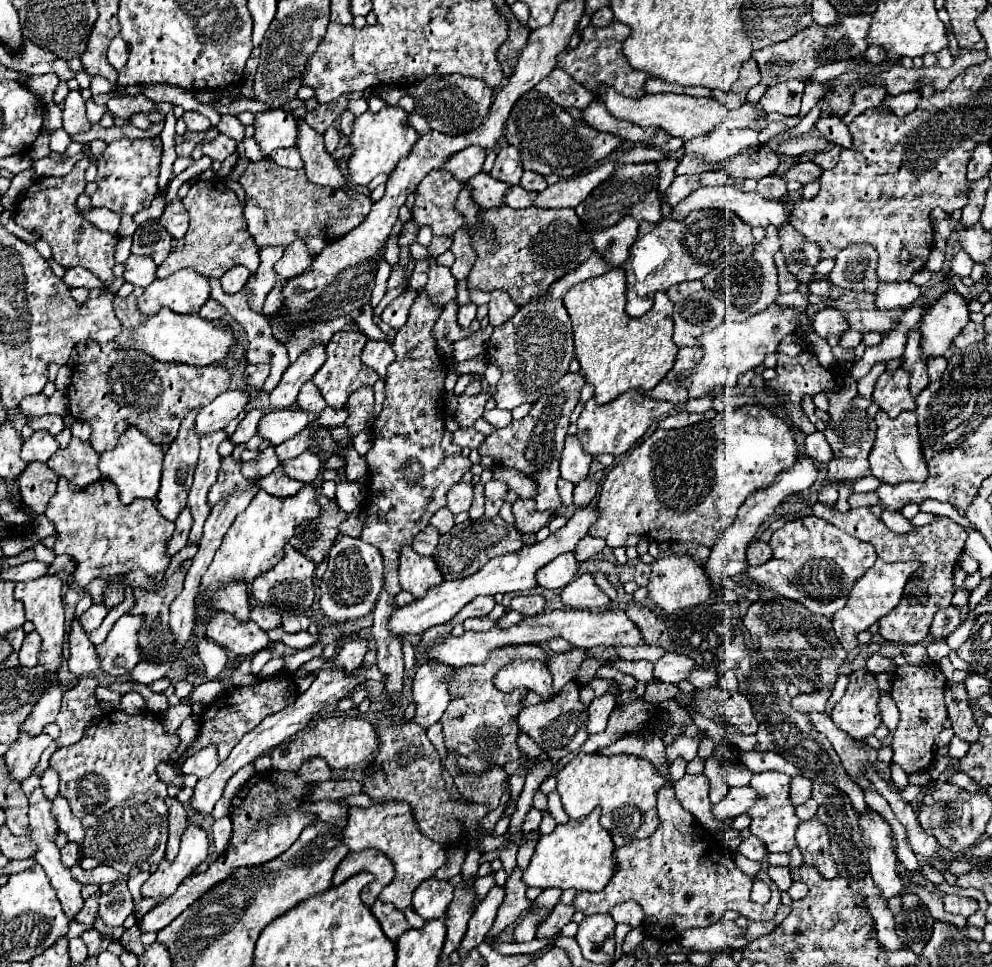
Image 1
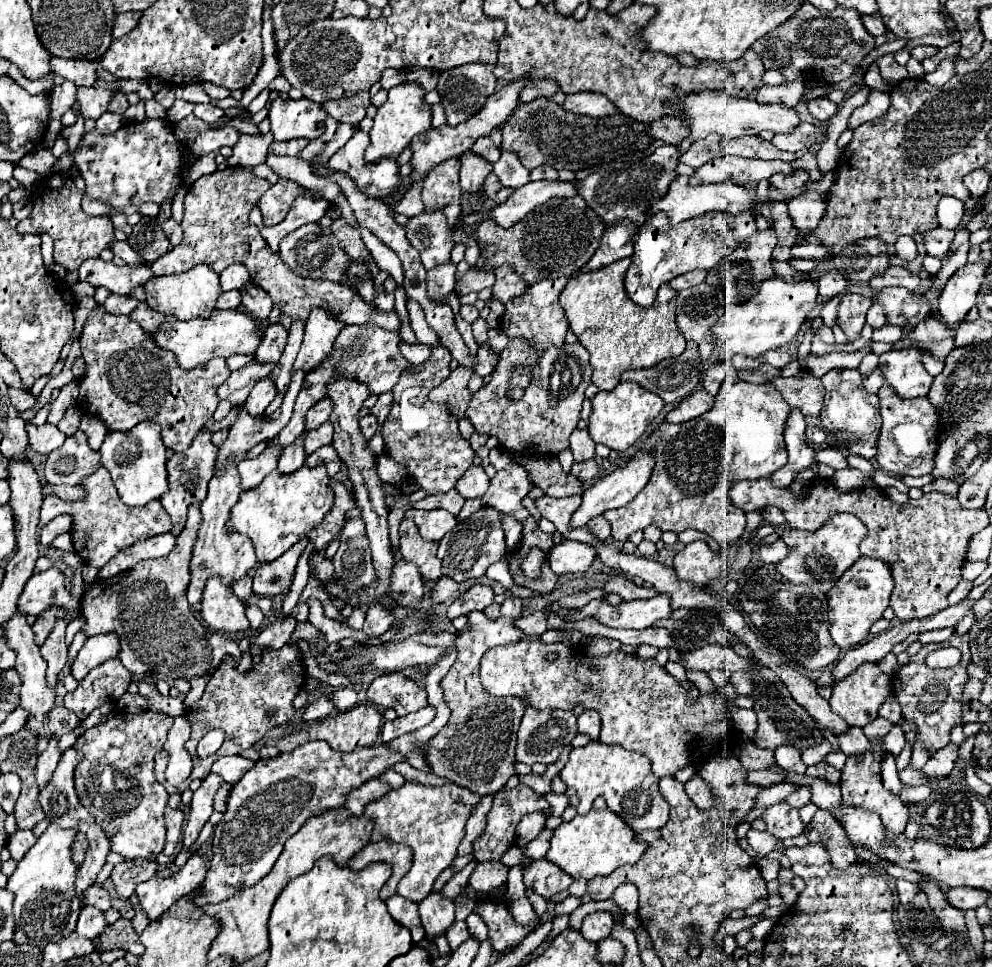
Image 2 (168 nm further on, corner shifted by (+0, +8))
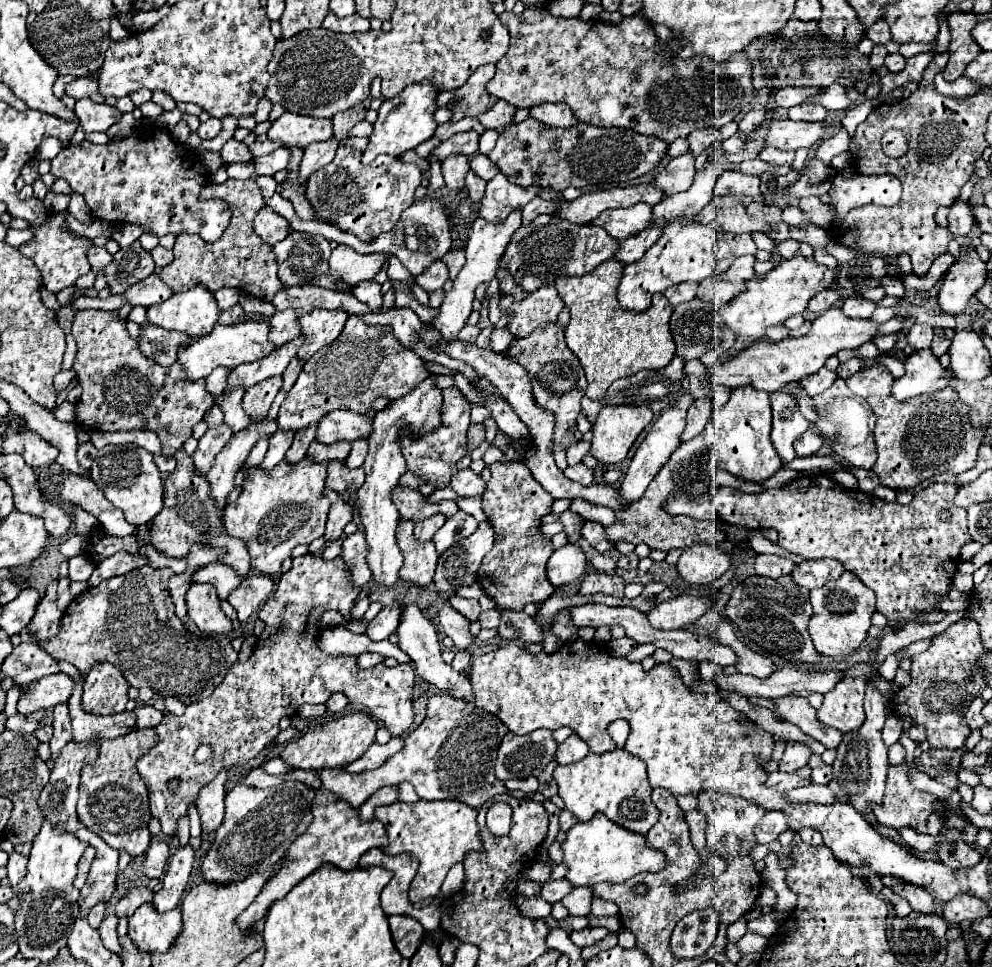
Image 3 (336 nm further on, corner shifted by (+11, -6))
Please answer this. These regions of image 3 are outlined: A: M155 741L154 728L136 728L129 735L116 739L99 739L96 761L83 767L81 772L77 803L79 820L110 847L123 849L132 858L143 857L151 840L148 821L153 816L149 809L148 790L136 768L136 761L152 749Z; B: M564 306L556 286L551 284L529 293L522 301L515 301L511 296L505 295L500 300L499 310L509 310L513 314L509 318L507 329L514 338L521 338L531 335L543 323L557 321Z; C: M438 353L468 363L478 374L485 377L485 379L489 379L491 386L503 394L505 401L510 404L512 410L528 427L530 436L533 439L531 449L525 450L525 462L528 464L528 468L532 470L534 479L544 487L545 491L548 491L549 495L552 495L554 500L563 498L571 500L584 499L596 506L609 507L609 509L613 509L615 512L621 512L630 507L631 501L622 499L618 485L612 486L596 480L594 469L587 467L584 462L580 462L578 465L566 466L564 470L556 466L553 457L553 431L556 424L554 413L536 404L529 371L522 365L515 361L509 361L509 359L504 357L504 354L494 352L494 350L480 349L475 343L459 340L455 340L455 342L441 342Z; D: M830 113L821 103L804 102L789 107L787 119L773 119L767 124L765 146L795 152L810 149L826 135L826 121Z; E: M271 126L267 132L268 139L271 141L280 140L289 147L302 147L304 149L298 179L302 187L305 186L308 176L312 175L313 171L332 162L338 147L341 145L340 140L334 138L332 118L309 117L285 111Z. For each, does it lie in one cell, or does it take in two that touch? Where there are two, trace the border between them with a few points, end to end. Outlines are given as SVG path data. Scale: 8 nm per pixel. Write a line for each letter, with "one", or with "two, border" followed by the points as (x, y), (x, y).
A: one
B: one
C: two, border (563, 470), (569, 478), (581, 484), (589, 484), (597, 480)
D: two, border (787, 119), (806, 120), (825, 122)
E: two, border (333, 136), (321, 141), (312, 141), (303, 148)

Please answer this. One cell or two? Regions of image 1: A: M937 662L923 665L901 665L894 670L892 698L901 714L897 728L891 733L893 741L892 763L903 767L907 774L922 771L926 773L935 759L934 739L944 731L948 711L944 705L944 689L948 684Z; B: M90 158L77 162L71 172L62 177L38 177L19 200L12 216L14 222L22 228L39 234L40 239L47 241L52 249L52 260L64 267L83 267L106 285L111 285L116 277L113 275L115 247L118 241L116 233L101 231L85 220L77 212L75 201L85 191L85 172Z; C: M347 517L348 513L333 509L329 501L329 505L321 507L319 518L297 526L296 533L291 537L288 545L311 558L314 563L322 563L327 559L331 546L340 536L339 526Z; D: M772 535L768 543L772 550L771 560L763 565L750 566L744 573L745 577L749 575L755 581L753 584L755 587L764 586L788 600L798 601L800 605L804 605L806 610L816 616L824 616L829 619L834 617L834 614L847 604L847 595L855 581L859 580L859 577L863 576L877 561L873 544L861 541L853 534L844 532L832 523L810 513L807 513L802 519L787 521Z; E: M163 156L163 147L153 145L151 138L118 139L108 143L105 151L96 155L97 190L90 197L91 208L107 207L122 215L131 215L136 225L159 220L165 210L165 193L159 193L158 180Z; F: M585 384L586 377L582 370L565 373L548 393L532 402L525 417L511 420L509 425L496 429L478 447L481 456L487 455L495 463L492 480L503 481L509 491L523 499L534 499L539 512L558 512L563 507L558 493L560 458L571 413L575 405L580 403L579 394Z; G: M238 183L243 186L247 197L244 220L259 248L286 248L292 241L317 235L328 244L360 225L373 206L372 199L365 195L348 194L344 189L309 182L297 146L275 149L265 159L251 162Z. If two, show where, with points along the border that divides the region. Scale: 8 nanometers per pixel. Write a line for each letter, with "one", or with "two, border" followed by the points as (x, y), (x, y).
A: one
B: one
C: one
D: one
E: two, border (157, 190), (148, 206), (132, 216)
F: two, border (495, 465), (511, 467), (524, 472), (535, 482), (534, 498)
G: two, border (268, 155), (276, 164), (281, 166), (294, 169), (303, 168)

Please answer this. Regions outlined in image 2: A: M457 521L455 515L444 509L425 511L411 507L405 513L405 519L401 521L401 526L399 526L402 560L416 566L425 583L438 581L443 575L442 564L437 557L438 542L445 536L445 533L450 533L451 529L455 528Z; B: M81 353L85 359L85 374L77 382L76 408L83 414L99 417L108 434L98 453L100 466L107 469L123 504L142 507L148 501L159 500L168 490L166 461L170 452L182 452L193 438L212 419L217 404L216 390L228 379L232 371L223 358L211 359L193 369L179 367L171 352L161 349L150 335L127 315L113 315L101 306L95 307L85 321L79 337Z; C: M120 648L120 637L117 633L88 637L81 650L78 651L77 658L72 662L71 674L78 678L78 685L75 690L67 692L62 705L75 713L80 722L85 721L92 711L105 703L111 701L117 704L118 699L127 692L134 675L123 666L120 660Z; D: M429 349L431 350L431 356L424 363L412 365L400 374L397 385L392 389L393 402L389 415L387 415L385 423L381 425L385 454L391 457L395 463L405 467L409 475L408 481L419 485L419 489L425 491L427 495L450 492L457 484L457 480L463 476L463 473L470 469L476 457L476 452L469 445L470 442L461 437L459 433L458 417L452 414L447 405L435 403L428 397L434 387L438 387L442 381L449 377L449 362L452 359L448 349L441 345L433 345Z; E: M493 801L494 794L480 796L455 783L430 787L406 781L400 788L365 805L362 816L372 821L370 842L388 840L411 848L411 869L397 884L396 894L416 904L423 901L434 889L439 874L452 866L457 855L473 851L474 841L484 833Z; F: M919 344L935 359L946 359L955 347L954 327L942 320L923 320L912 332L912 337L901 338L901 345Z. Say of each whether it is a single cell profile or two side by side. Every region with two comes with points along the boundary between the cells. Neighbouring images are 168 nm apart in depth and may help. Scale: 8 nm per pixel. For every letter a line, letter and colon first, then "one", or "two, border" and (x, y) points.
A: two, border (405, 519), (407, 517), (414, 522), (418, 534), (422, 538), (437, 542)
B: two, border (108, 432), (124, 432), (142, 420), (153, 420), (159, 426), (162, 443), (170, 451)
C: two, border (119, 659), (105, 660), (91, 668), (78, 681)
D: one
E: two, border (480, 796), (471, 808), (464, 824), (464, 834), (457, 845), (458, 854)
F: one

